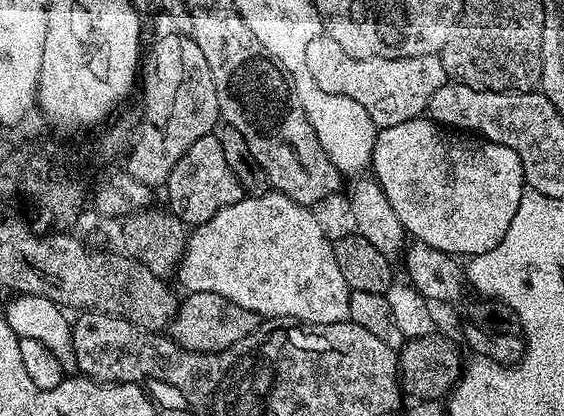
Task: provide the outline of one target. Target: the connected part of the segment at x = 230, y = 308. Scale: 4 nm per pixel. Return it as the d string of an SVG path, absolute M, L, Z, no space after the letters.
M191 292L187 297L176 307L170 337L191 354L217 354L230 348L230 344L238 344L238 340L246 340L250 332L260 327L260 315L250 312L250 308L242 308L242 304L234 304L234 300L226 300L226 296L214 292Z

